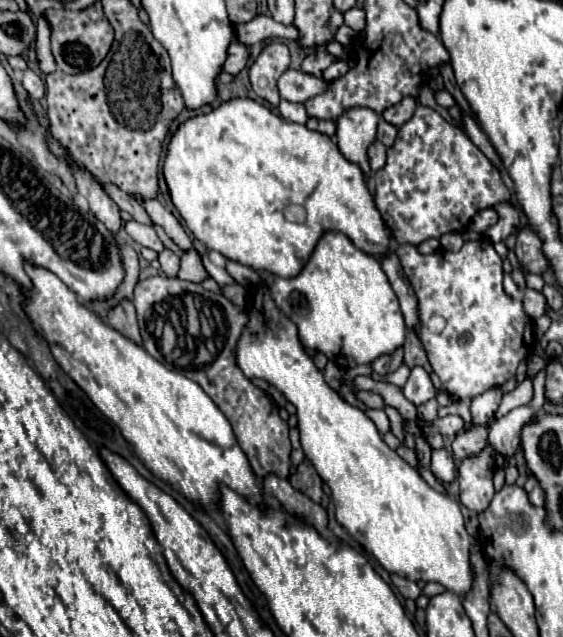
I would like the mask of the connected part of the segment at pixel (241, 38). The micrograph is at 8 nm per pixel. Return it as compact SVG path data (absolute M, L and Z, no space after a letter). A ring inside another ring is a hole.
M256 16L254 20L240 24L236 28L236 42L244 44L244 46L252 46L266 38L296 40L296 34L298 34L298 30L295 26L284 26L270 16Z

